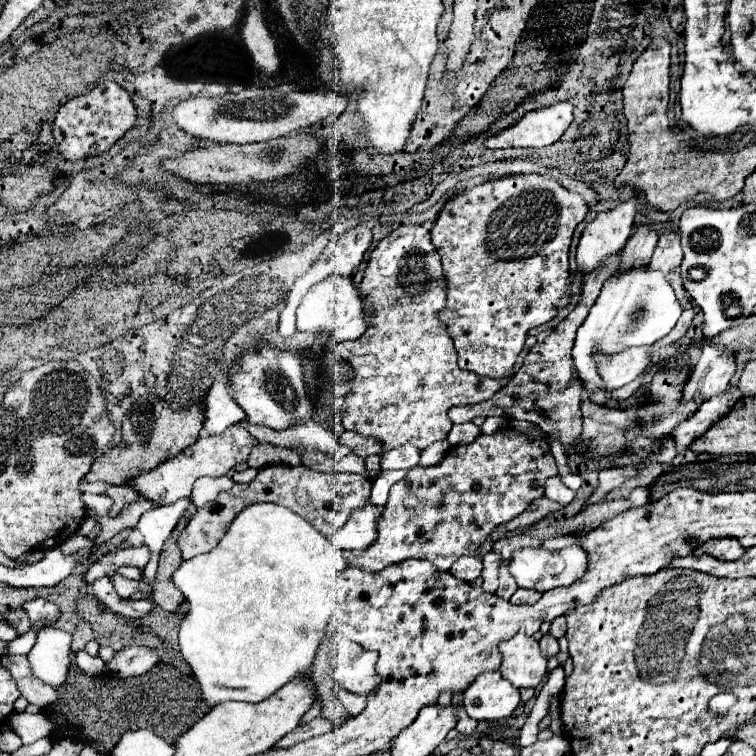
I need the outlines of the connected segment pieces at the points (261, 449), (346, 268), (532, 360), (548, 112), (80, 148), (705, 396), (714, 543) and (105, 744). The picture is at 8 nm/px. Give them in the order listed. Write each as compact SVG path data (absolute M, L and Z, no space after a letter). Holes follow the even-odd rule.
M260 442L248 458L248 466L250 468L264 468L264 466L272 466L272 464L290 464L290 466L298 466L302 464L302 458L298 452L294 450L286 450L286 448L278 448L272 446L268 442Z
M360 224L360 226L352 228L352 230L348 230L348 232L346 232L342 238L338 238L336 242L330 242L330 246L322 252L322 256L312 264L312 268L310 268L304 276L300 276L300 278L294 282L294 286L292 286L292 290L290 290L286 308L282 310L282 314L280 314L280 318L278 318L278 332L280 332L282 338L292 338L292 334L296 332L296 326L294 326L294 322L296 322L296 308L298 308L300 302L302 302L302 294L306 294L312 286L316 286L318 282L322 282L322 280L326 280L326 278L330 278L330 276L334 276L334 274L352 276L354 270L358 268L358 264L362 262L364 252L368 250L370 242L372 242L372 232L370 232L370 228L366 228L364 224Z
M620 254L610 256L602 268L584 276L582 294L580 294L580 302L576 304L576 308L548 334L548 338L542 344L536 344L528 352L522 368L514 374L510 384L506 384L502 390L498 390L490 400L486 400L482 404L450 408L450 412L448 412L450 420L454 424L472 422L476 416L484 416L484 418L486 416L502 416L502 418L528 420L528 422L534 422L536 426L540 426L546 434L558 432L564 448L570 446L572 442L576 442L582 432L580 402L582 402L584 388L582 388L582 384L578 384L578 372L574 372L574 358L572 358L574 336L576 336L578 326L586 320L588 310L594 306L604 282L618 270L618 262L620 262ZM554 350L562 350L562 356Z
M560 102L544 110L528 112L522 120L518 120L512 128L500 132L498 136L490 136L484 146L486 148L514 148L514 146L550 146L554 144L564 130L572 122L572 104Z
M104 82L94 86L88 94L76 96L60 106L54 120L54 138L58 150L66 160L82 160L90 154L100 154L108 150L118 138L124 136L136 124L136 108L130 94L116 82Z
M706 342L702 346L702 356L692 370L690 380L682 390L680 402L696 402L702 404L714 396L720 396L730 386L730 378L734 374L734 356L728 352L720 352L716 346Z
M714 538L714 540L708 540L706 544L702 544L700 548L696 548L696 552L710 554L718 560L738 560L738 556L742 556L742 552L746 552L746 548L740 546L740 542L734 538Z
M72 662L68 674L72 676L58 688L58 702L44 708L44 714L56 724L52 738L60 740L70 736L78 740L98 740L104 754L112 752L126 730L138 728L150 728L166 742L174 744L180 734L210 710L206 700L202 700L198 680L192 674L182 674L176 666L158 664L142 676L114 678L112 672L88 676ZM122 702L126 708L122 708Z

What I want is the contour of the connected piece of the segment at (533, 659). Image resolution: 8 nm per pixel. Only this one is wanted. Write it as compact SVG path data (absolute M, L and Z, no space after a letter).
M520 632L512 640L498 644L502 654L500 674L516 688L536 688L546 674L546 658L532 636Z

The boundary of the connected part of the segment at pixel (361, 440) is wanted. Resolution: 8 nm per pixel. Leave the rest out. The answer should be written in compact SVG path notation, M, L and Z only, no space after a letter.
M350 432L350 436L354 438L352 454L356 454L360 458L366 458L370 454L380 454L380 444L374 438L364 438L364 436L358 436L354 432Z

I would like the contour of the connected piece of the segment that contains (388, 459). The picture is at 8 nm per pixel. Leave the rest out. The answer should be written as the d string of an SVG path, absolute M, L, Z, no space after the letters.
M400 446L382 454L382 468L380 470L396 470L396 468L412 468L420 462L420 450L414 446Z

